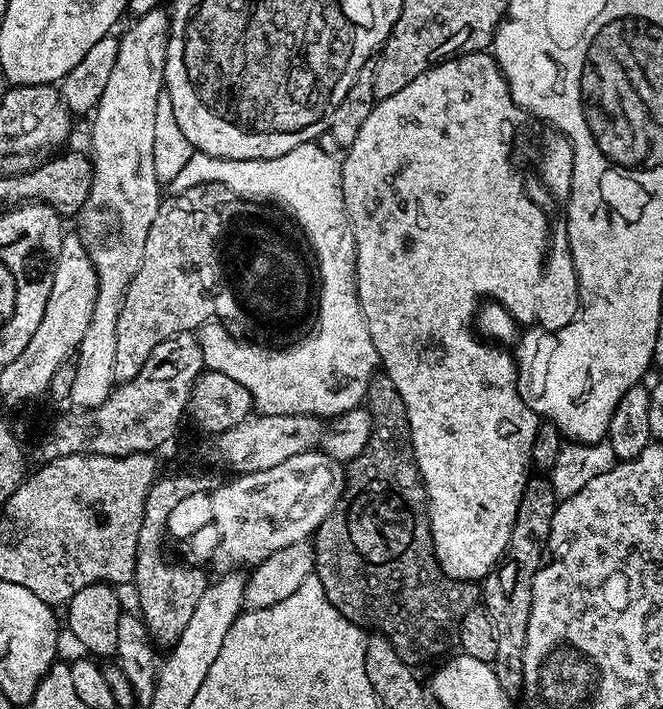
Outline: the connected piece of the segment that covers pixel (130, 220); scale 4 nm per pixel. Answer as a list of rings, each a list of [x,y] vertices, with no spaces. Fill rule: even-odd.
[[[163,7],[150,10],[144,16],[131,21],[128,33],[118,40],[118,54],[114,58],[114,70],[106,81],[106,90],[96,103],[92,120],[92,185],[86,202],[75,213],[74,220],[80,229],[80,241],[90,254],[90,262],[96,271],[96,301],[94,314],[90,316],[90,326],[86,328],[86,338],[76,348],[74,363],[74,387],[68,400],[77,409],[87,410],[102,406],[112,393],[118,381],[114,374],[114,353],[118,342],[118,318],[124,305],[124,295],[142,266],[142,254],[146,250],[146,234],[160,209],[162,185],[154,174],[154,114],[158,110],[158,98],[164,92],[164,67],[166,66],[166,46],[170,16]]]

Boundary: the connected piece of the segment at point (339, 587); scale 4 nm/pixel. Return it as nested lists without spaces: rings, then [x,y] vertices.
[[[377,374],[372,377],[368,387],[366,407],[374,417],[375,435],[373,435],[368,447],[364,449],[364,453],[347,465],[344,495],[333,512],[320,523],[320,527],[314,533],[314,551],[316,554],[314,575],[322,582],[322,590],[326,590],[326,598],[330,598],[330,602],[334,606],[334,610],[338,610],[338,614],[345,616],[349,622],[360,629],[371,630],[373,633],[384,636],[394,646],[394,650],[398,650],[398,654],[406,663],[419,666],[419,664],[426,663],[427,660],[437,659],[436,661],[439,661],[445,655],[443,652],[451,644],[453,647],[460,630],[462,618],[466,618],[466,614],[471,608],[477,607],[478,588],[473,581],[450,578],[444,573],[442,566],[436,561],[436,555],[432,552],[432,531],[430,530],[430,518],[428,517],[428,491],[424,488],[424,479],[420,477],[420,471],[416,465],[408,439],[406,402],[402,402],[402,394],[398,394],[398,390],[394,390],[394,382],[390,382],[388,376]]]

